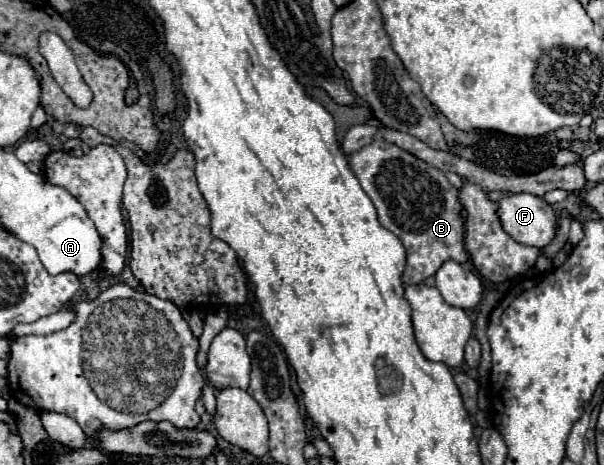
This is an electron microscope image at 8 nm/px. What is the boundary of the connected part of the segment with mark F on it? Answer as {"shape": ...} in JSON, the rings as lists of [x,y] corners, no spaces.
{"shape":[[[516,193],[498,201],[498,217],[502,229],[518,243],[530,247],[546,247],[558,229],[558,217],[542,197]]]}

